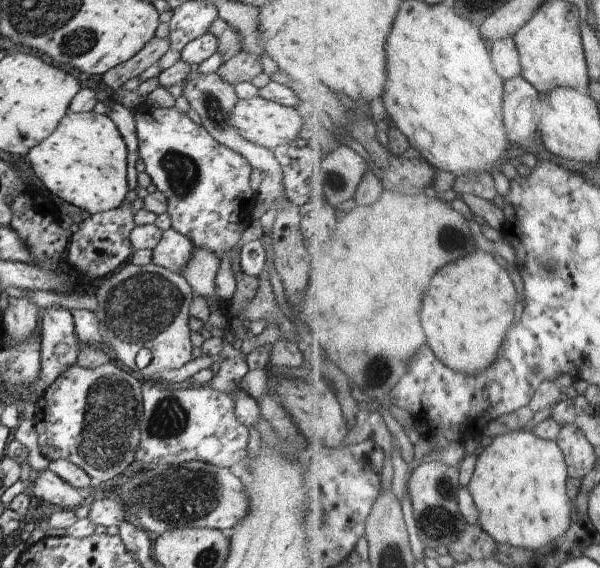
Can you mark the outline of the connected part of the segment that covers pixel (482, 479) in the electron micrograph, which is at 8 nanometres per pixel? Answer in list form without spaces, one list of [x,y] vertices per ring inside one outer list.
[[[534,430],[510,431],[494,438],[493,443],[485,448],[484,452],[478,457],[475,472],[469,484],[471,494],[475,497],[477,504],[481,510],[481,524],[483,528],[490,532],[499,542],[507,543],[523,548],[539,550],[549,543],[553,543],[559,536],[565,536],[569,529],[573,526],[573,515],[575,514],[575,501],[569,496],[569,480],[571,480],[572,472],[569,466],[568,456],[565,454],[564,448],[557,440],[547,440],[541,438]]]

